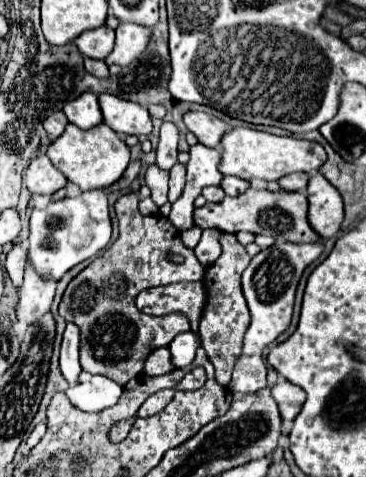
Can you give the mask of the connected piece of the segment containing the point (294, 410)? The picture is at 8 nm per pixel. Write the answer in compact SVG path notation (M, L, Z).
M279 378L279 382L273 386L273 398L279 404L281 418L293 420L299 414L303 402L305 402L305 390L301 386L291 384L285 378Z

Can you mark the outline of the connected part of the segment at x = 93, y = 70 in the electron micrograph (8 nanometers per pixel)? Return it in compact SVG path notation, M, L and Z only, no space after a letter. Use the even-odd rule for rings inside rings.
M85 58L85 70L93 76L99 76L99 78L107 78L109 76L109 70L107 70L107 64L103 60L93 60L93 58Z

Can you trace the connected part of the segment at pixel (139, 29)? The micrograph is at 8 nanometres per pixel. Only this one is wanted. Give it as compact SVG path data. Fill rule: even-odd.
M119 24L115 32L117 32L115 48L105 58L109 66L111 64L129 66L147 50L147 44L151 40L151 28L141 26L141 24Z

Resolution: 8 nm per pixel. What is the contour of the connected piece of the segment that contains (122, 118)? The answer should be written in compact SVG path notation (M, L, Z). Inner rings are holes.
M105 92L99 94L99 106L103 112L103 122L115 132L135 136L151 132L151 116L141 104Z

